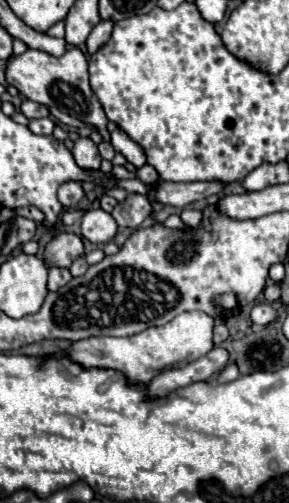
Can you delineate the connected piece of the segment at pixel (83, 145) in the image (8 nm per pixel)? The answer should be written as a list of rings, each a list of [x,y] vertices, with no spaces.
[[[78,138],[74,142],[72,156],[74,156],[76,164],[84,170],[98,170],[100,162],[102,162],[96,144],[92,144],[92,140],[88,140],[88,138]]]

